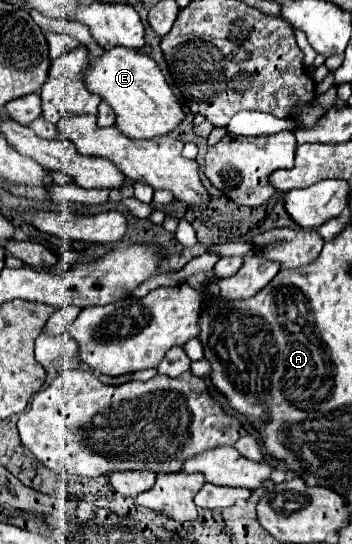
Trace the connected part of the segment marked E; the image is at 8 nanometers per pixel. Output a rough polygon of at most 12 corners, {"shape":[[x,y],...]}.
{"shape":[[114,46],[90,56],[84,82],[138,140],[184,118],[158,64]]}

